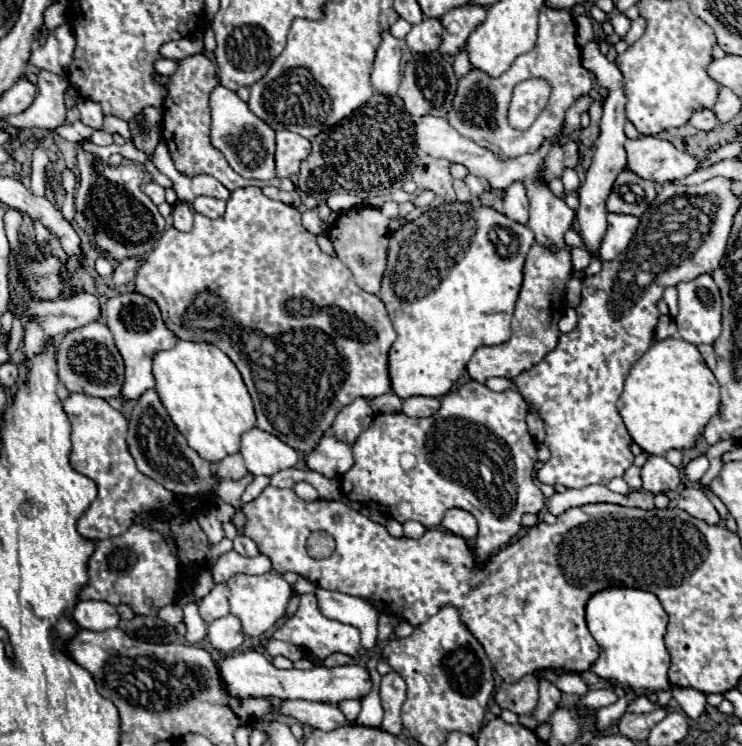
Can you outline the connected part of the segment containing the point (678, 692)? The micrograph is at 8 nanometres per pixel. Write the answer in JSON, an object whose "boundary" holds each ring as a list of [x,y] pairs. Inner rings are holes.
{"boundary":[[[673,687],[673,697],[679,701],[681,707],[701,707],[701,699],[705,695],[701,695],[695,689],[683,689],[683,687]]]}

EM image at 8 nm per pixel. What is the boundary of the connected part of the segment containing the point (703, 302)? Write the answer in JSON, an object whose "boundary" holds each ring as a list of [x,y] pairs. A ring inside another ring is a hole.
{"boundary":[[[699,275],[693,281],[677,285],[677,291],[679,291],[679,313],[675,317],[675,323],[681,339],[693,345],[715,343],[715,339],[721,335],[721,295],[711,275]]]}

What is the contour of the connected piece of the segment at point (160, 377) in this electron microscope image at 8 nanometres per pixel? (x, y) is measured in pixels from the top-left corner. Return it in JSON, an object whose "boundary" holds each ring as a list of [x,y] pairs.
{"boundary":[[[177,341],[173,349],[159,351],[153,357],[155,389],[169,417],[195,449],[207,461],[221,461],[239,451],[239,439],[255,427],[253,401],[235,363],[211,343]]]}

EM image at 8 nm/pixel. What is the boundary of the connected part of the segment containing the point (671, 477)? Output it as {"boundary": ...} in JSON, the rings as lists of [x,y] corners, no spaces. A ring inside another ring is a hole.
{"boundary":[[[651,455],[647,463],[641,467],[643,489],[649,493],[665,493],[669,489],[677,489],[681,483],[681,473],[673,467],[665,457]]]}

